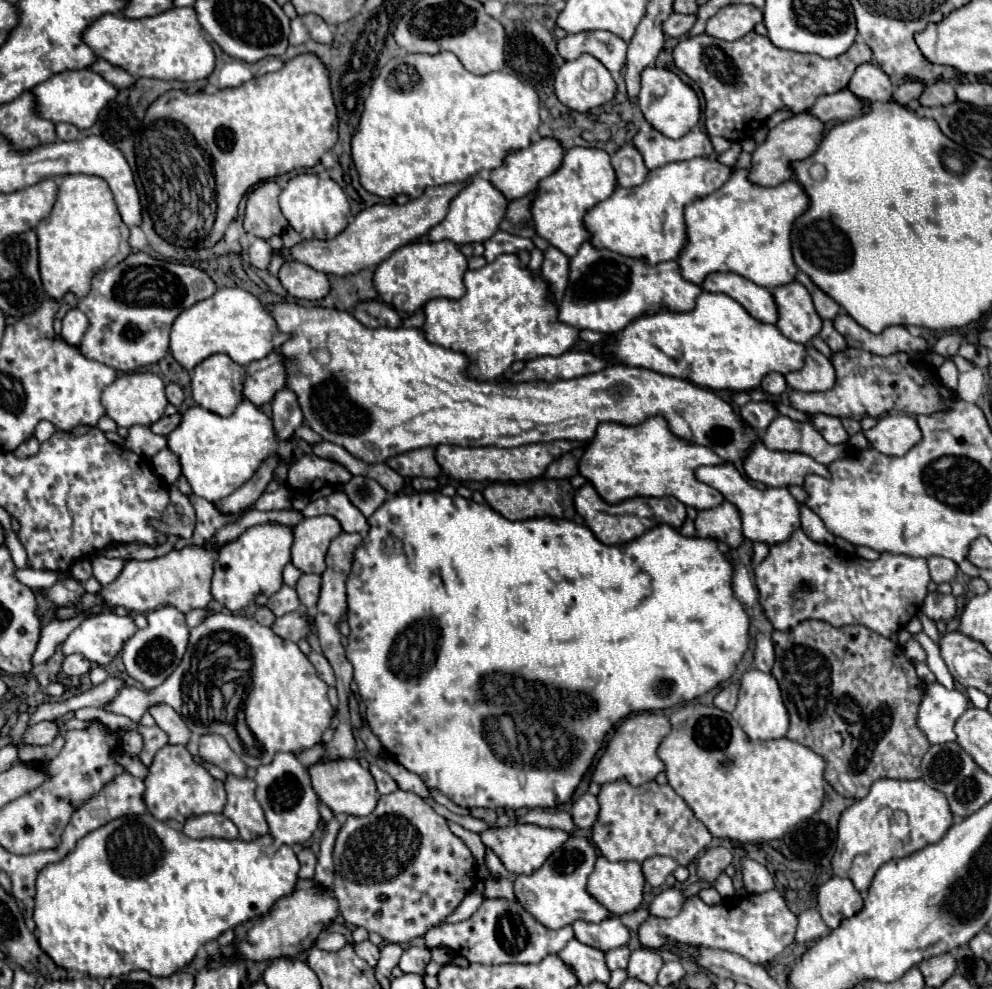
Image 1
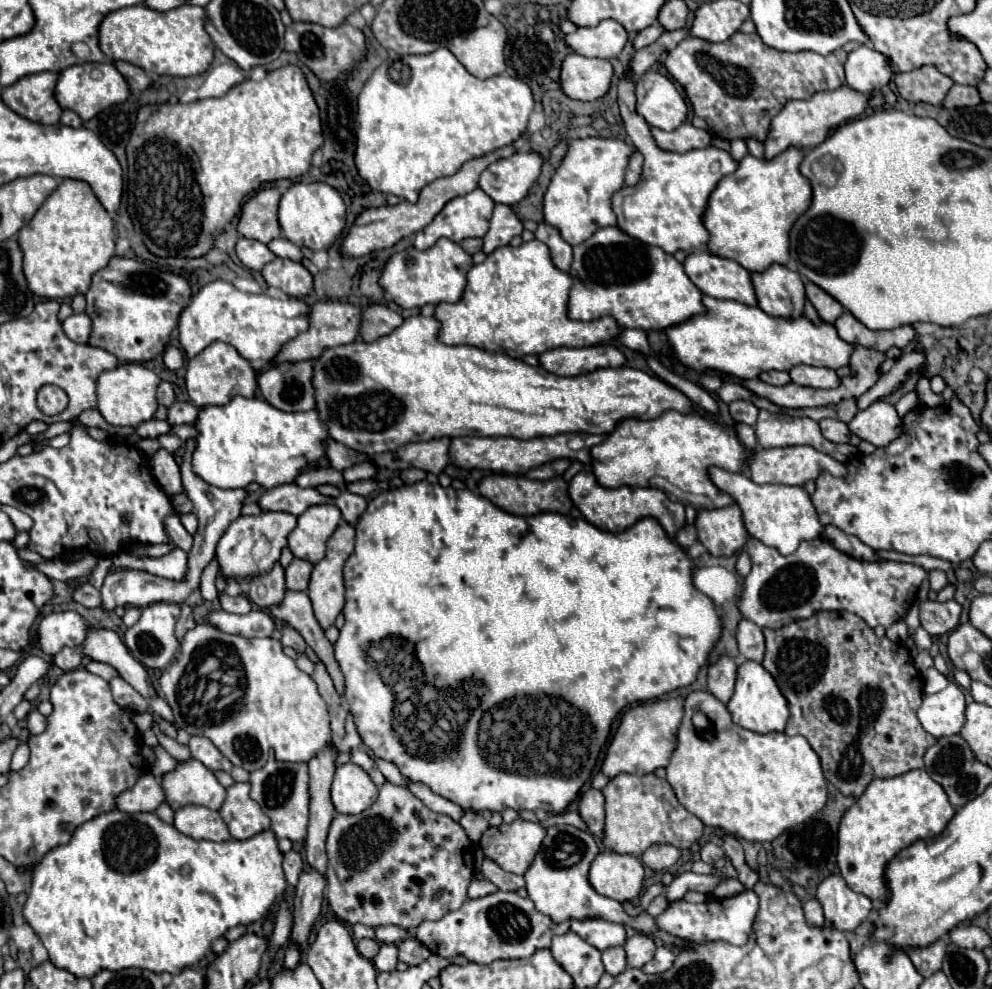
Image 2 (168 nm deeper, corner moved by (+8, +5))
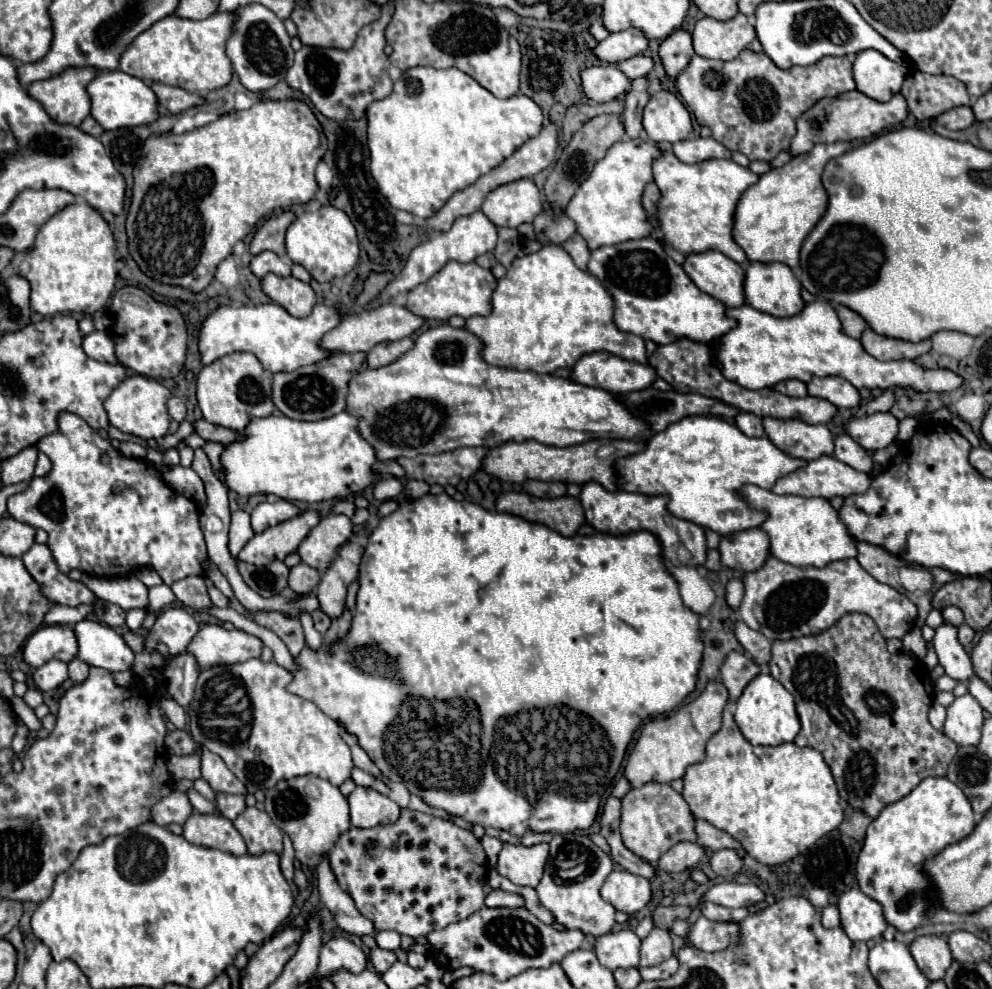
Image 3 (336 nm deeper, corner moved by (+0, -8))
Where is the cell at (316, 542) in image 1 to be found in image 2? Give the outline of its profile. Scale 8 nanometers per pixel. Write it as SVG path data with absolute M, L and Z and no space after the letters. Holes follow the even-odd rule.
M312 505L298 517L296 529L288 535L288 547L298 559L318 563L324 559L326 541L336 531L342 515L336 505Z

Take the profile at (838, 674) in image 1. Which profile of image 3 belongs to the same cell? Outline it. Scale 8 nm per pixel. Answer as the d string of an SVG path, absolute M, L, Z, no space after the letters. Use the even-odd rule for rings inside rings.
M858 612L846 614L820 634L772 642L772 660L768 668L770 676L794 696L802 724L794 744L814 748L824 756L840 798L852 808L876 818L884 806L912 792L920 780L946 774L958 746L928 722L928 708L932 706L934 694L934 690L930 692L930 674L918 658L910 654L890 654L884 636L870 616Z

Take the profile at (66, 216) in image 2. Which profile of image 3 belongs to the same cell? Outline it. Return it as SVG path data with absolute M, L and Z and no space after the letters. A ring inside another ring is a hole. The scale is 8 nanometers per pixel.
M68 204L38 230L32 248L12 258L12 268L16 274L24 276L30 282L30 288L32 288L30 304L38 314L54 316L54 314L74 312L74 314L92 316L94 312L106 306L110 294L114 292L116 274L118 274L118 270L114 270L114 264L116 264L114 256L116 256L114 236L108 222L100 216L100 212L96 212L88 204Z

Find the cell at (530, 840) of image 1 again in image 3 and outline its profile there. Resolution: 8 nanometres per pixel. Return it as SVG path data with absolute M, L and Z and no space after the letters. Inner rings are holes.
M504 844L496 870L500 876L508 878L518 886L536 888L548 860L548 844L522 846L522 844Z

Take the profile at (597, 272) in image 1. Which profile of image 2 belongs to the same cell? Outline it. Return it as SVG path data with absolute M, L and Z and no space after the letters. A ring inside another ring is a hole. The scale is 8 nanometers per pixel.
M602 227L590 239L576 245L570 275L576 281L570 291L570 303L568 303L570 319L592 321L612 315L620 323L620 327L650 331L650 329L670 329L694 315L706 313L706 307L702 305L702 293L688 279L682 263L678 263L670 253L664 253L660 247L646 245L630 237L620 227Z

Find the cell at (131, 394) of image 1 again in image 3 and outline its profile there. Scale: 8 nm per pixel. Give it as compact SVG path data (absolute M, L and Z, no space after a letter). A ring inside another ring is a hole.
M134 374L114 388L114 392L104 402L104 408L108 412L110 424L120 432L134 434L142 440L150 440L150 438L160 440L168 432L168 424L170 424L170 416L166 410L168 398L170 398L170 390L164 388L158 380Z

